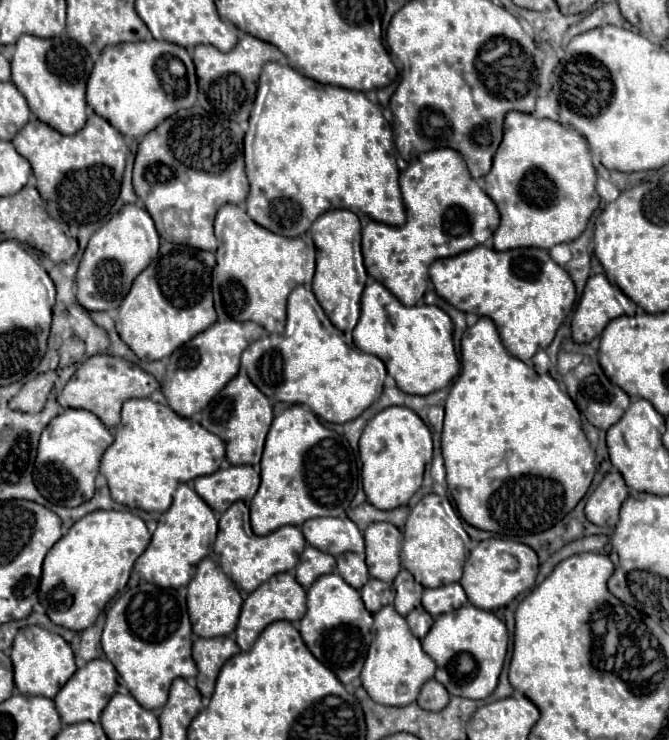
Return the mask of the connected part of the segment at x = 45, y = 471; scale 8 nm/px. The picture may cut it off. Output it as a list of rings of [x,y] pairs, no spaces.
[[[64,410],[42,432],[34,462],[34,484],[52,504],[74,508],[94,496],[94,480],[104,450],[114,442],[110,430],[86,410]]]

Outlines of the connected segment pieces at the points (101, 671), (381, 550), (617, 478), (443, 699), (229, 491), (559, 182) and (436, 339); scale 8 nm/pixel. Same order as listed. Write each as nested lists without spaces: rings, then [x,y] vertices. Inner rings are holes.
[[[102,658],[90,660],[84,668],[78,668],[76,674],[56,694],[54,702],[56,702],[56,708],[58,708],[58,714],[60,714],[63,724],[78,724],[78,722],[84,722],[84,720],[98,722],[104,706],[114,696],[114,692],[118,688],[118,680],[116,680],[118,672],[110,662],[100,662],[100,660]]]
[[[376,522],[364,530],[366,564],[372,578],[392,582],[400,572],[404,536],[394,524]]]
[[[618,470],[604,476],[598,488],[586,500],[586,518],[598,526],[614,526],[618,522],[618,510],[628,498],[628,486]]]
[[[428,680],[428,682],[422,686],[416,702],[420,704],[420,708],[438,712],[438,710],[442,710],[442,708],[450,702],[450,694],[448,694],[446,688],[442,688],[442,684],[438,684],[436,680]]]
[[[228,466],[194,480],[194,490],[212,510],[224,512],[230,504],[241,500],[249,505],[260,486],[260,474],[252,466]]]
[[[508,112],[504,120],[504,140],[494,154],[492,170],[486,174],[486,194],[494,200],[502,218],[498,230],[494,232],[496,250],[528,246],[548,250],[556,244],[572,242],[584,232],[592,212],[600,204],[600,196],[596,194],[596,170],[592,166],[586,138],[560,122],[548,118],[540,120],[524,112]]]
[[[368,282],[362,292],[362,314],[353,330],[353,343],[358,350],[378,356],[398,388],[406,394],[426,396],[442,390],[460,372],[460,360],[454,347],[450,316],[438,306],[418,304],[404,306],[382,284]]]

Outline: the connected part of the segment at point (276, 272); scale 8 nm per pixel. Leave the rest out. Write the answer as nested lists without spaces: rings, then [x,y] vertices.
[[[224,204],[214,220],[214,233],[218,238],[216,260],[218,264],[212,272],[212,294],[214,294],[214,308],[218,312],[218,320],[252,320],[260,324],[270,334],[282,334],[286,324],[286,300],[292,288],[298,284],[311,284],[315,274],[316,250],[307,245],[302,238],[286,238],[274,234],[262,226],[258,226],[246,214],[244,206],[238,204]]]

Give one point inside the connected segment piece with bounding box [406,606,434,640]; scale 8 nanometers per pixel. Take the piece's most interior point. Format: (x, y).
(419, 620)

